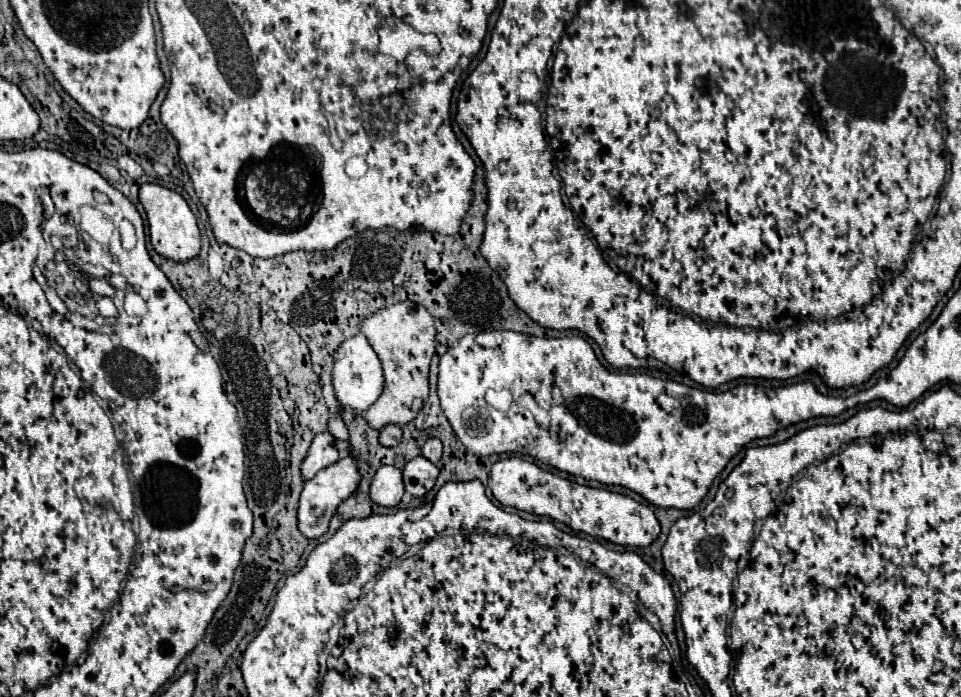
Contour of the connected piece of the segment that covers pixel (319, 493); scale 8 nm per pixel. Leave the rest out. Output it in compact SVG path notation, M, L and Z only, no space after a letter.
M351 454L343 456L333 466L321 470L311 480L307 480L305 488L301 492L301 498L299 498L299 512L297 512L299 532L303 532L303 536L307 536L309 540L323 536L329 528L329 520L335 514L337 506L357 490L359 480L361 478L359 478L359 472L357 472L357 460Z

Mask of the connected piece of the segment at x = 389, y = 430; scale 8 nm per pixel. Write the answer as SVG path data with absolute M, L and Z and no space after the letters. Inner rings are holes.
M389 424L385 426L381 432L379 432L379 442L387 448L393 448L401 442L401 428L395 426L395 424Z

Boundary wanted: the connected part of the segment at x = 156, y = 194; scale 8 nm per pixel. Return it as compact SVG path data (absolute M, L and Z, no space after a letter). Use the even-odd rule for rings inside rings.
M143 184L139 188L139 200L147 212L151 244L159 256L163 256L167 260L175 260L175 262L187 262L187 260L199 256L201 234L197 228L197 218L191 212L191 208L187 206L187 202L183 200L183 196L179 196L173 190L163 188L159 184Z

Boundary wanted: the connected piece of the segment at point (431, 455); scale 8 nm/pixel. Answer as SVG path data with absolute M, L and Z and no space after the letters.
M429 438L429 440L425 442L425 446L421 448L421 456L425 456L427 460L431 460L433 464L439 462L441 454L443 454L443 444L441 444L441 440L437 440L437 438Z

